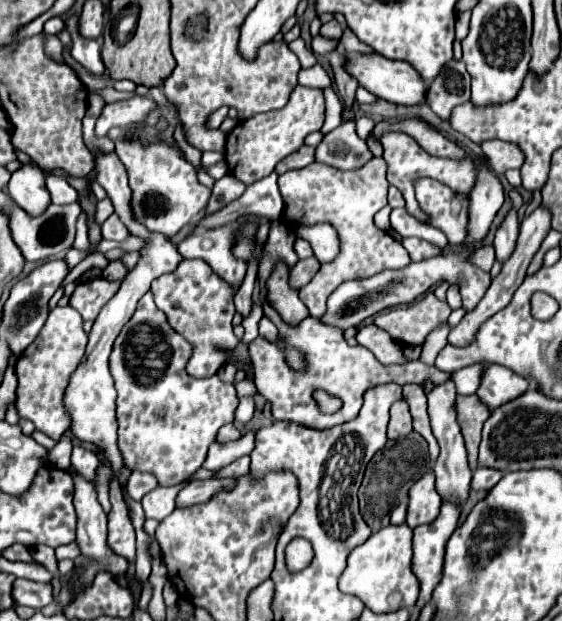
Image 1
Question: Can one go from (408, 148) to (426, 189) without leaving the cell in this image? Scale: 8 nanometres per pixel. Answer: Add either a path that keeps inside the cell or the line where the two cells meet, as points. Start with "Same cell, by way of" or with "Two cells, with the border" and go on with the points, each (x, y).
Two cells, with the border (426, 223), (428, 217), (426, 217), (425, 213), (422, 213), (416, 199), (415, 186), (417, 180), (423, 178), (435, 179), (457, 192), (470, 193)

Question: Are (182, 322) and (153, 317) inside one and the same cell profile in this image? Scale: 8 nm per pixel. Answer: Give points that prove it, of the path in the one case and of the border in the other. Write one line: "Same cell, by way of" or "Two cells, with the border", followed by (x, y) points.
Two cells, with the border (150, 291), (153, 293), (155, 304), (167, 315), (169, 324), (193, 346), (193, 355), (187, 364), (188, 373), (195, 378), (206, 378), (217, 374)

